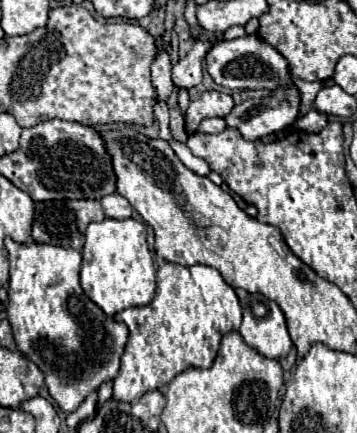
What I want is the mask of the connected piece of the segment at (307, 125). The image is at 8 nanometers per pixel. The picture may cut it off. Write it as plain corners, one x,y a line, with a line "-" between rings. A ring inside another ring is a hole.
312,109
312,111
308,111
304,117
300,117
294,125
296,125
298,129
302,129
302,131
314,133
314,131
320,131
326,123
328,123
326,115
320,113
320,111
316,111
316,109

